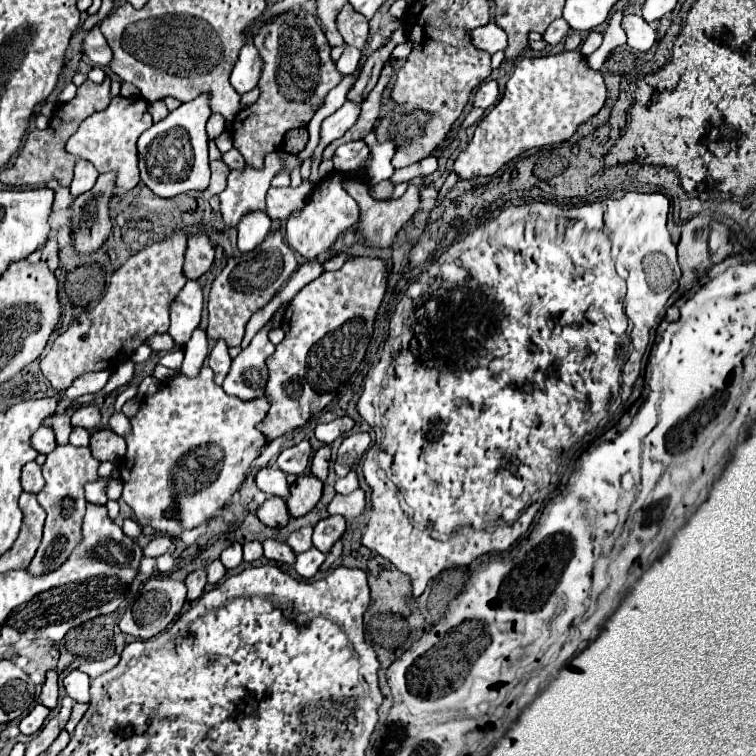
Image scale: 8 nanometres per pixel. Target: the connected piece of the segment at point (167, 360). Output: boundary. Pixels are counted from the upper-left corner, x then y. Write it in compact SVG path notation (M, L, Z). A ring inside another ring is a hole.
M169 351L158 362L159 365L164 365L168 368L179 369L184 359L184 351Z

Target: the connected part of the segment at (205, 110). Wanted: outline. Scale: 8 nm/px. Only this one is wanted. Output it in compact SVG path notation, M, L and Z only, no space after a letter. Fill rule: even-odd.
M208 95L182 103L166 119L154 123L138 137L138 169L142 183L158 197L170 199L188 191L204 191L210 181L206 121L210 117Z

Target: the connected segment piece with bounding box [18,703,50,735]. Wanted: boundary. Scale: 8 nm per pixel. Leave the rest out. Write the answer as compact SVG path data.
M36 705L26 717L22 717L20 719L20 733L22 735L34 735L40 727L42 727L42 723L44 723L44 719L48 717L48 713L50 713L50 709L46 709L44 705Z

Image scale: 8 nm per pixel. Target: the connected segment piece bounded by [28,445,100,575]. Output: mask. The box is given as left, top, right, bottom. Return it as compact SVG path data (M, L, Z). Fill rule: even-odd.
M58 445L42 465L46 485L44 489L36 495L40 505L46 511L46 523L44 523L44 537L42 543L28 567L32 575L40 575L46 571L52 571L60 567L72 553L72 549L80 541L80 531L82 531L82 519L86 511L86 501L84 501L84 485L88 481L98 479L98 465L100 461L92 457L88 447L72 447L72 445Z

